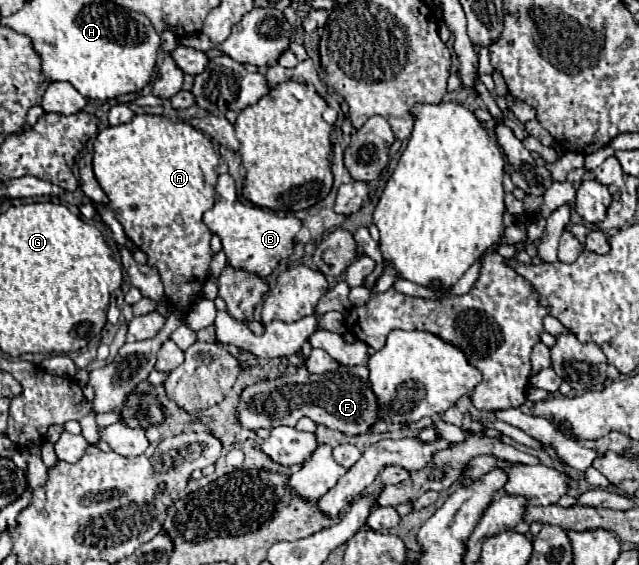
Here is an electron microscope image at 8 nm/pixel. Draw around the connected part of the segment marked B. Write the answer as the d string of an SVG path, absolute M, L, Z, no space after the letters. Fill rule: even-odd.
M222 174L216 184L216 204L212 210L204 214L204 224L212 234L218 234L222 240L222 250L226 254L228 266L234 270L244 270L266 278L280 264L280 260L288 258L294 248L294 234L300 230L300 220L294 216L276 216L270 210L242 204L236 194L236 184L230 174Z

